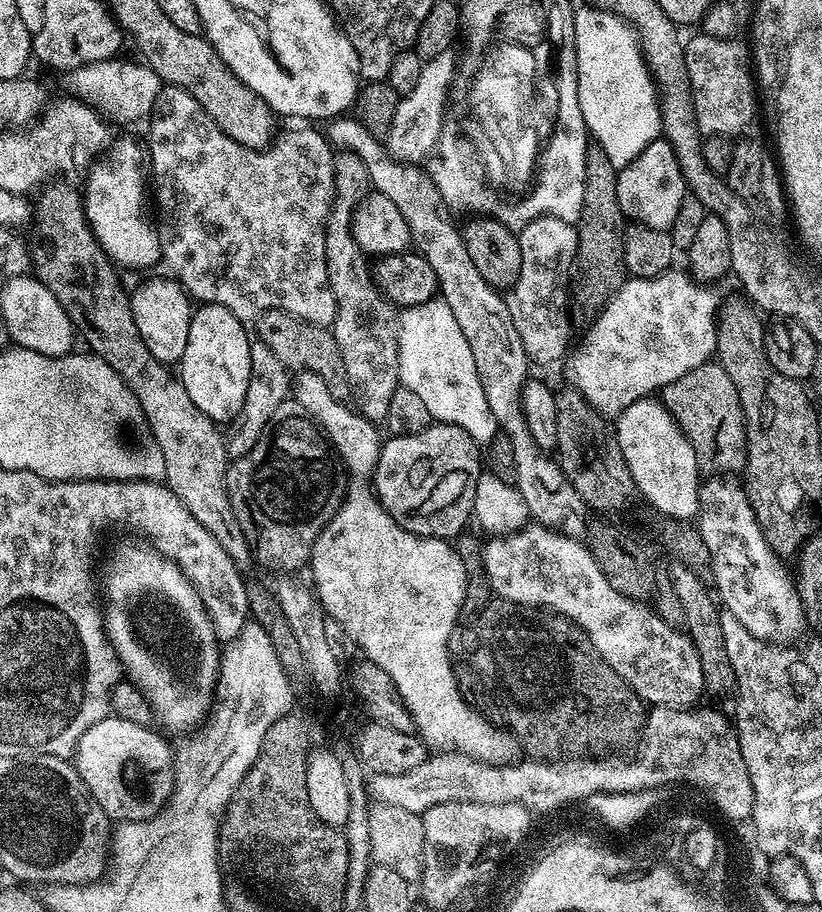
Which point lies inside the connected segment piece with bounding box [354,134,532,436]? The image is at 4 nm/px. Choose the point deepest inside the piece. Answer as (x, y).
(502, 362)

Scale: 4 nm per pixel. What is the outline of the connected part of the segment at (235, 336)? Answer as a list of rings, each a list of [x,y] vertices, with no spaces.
[[[204,304],[197,307],[192,314],[190,338],[178,361],[178,380],[190,402],[194,402],[194,406],[213,422],[235,421],[244,409],[246,390],[252,377],[252,340],[250,332],[248,336],[244,328],[247,328],[245,321],[220,304]]]

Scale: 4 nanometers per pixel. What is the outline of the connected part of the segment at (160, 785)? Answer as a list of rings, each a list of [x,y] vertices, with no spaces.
[[[105,718],[91,724],[82,734],[76,744],[74,763],[76,773],[90,790],[90,794],[102,806],[109,821],[127,822],[130,820],[149,820],[152,815],[167,803],[172,794],[174,771],[172,772],[172,752],[167,744],[154,732],[151,727],[115,718]]]

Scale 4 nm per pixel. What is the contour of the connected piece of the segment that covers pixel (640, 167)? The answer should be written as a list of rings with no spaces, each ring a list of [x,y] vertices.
[[[658,138],[646,146],[638,158],[619,169],[616,189],[620,211],[629,221],[644,224],[647,228],[671,229],[686,195],[684,175],[680,172],[680,163],[672,145],[667,140]]]

